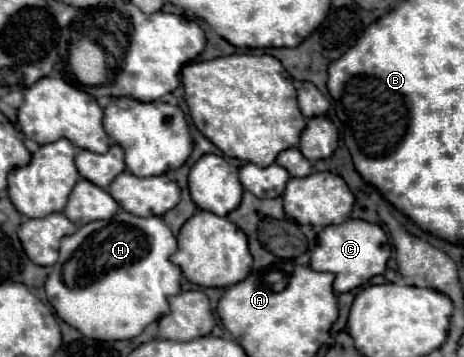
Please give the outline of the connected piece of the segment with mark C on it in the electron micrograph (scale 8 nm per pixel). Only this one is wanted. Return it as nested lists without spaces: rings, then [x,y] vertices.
[[[347,219],[341,225],[325,227],[317,237],[317,247],[311,257],[311,267],[315,271],[329,271],[335,275],[335,293],[347,293],[355,287],[365,285],[371,277],[381,275],[387,267],[391,247],[383,229],[375,223],[363,219]]]

